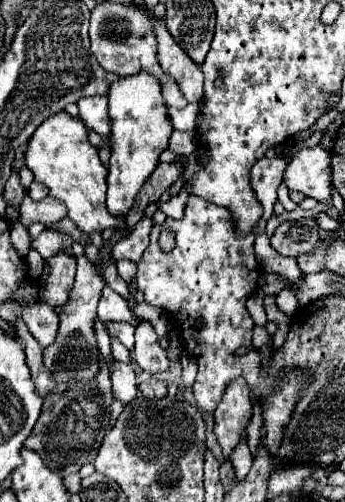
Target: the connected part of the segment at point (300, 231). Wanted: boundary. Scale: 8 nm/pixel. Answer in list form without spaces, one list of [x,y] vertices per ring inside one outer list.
[[[312,219],[284,221],[276,227],[274,235],[270,237],[270,243],[280,255],[298,257],[302,253],[310,253],[318,245],[320,241],[318,229],[320,227]]]

